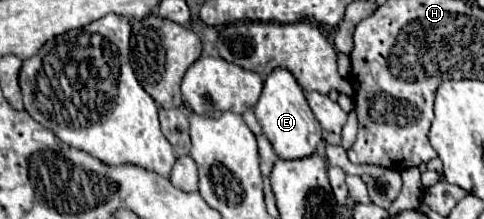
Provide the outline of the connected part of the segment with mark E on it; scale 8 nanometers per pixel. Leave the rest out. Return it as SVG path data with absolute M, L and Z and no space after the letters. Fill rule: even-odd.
M277 67L265 77L263 93L261 93L257 105L253 107L253 111L263 127L263 133L267 135L275 153L281 159L301 159L301 157L307 157L317 151L323 129L321 129L319 121L315 119L313 111L305 99L305 93L291 71Z

